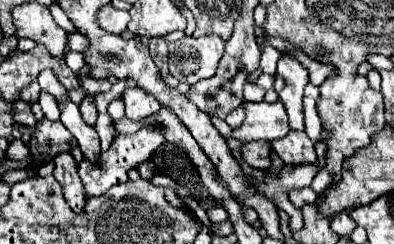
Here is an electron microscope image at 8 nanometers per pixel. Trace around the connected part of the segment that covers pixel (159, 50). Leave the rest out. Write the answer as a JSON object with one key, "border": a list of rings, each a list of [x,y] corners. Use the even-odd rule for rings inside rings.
{"border":[[[153,37],[149,41],[149,51],[151,51],[151,57],[153,57],[155,65],[159,67],[159,73],[165,79],[165,83],[169,87],[177,87],[179,85],[177,77],[173,77],[167,69],[167,41],[165,41],[165,37]]]}

